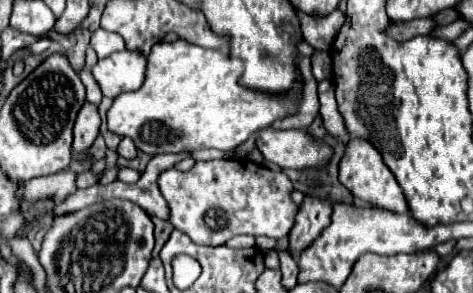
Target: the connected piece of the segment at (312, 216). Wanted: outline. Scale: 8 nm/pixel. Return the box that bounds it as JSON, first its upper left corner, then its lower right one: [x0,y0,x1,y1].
[289,197,331,259]

